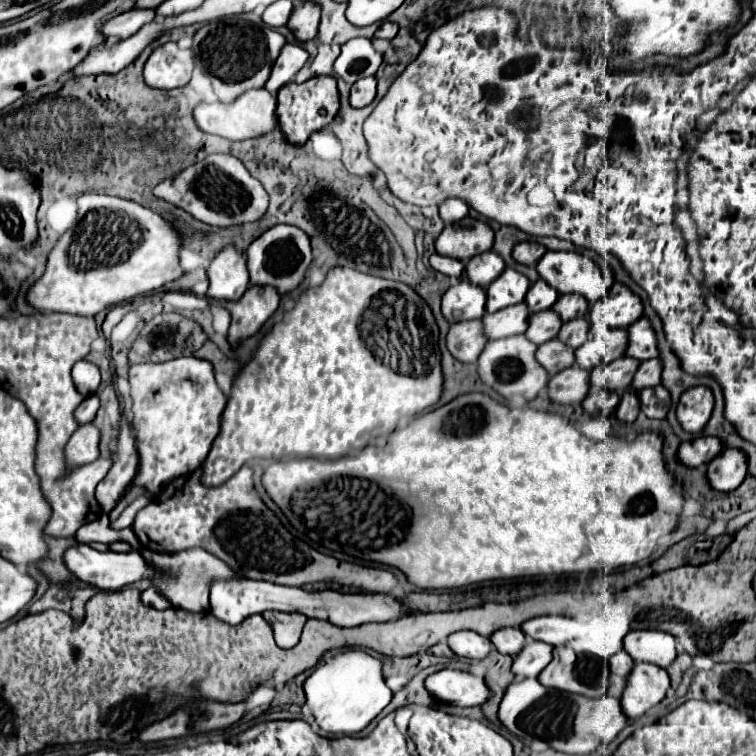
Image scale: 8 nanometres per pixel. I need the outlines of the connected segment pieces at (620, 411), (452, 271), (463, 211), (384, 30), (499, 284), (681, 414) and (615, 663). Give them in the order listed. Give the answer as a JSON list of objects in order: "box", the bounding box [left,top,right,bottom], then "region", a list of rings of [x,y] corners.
[{"box":[615,387,641,423],"region":[[[629,387],[629,389],[623,393],[621,403],[619,403],[619,407],[617,407],[615,415],[617,415],[617,419],[631,423],[631,421],[635,421],[635,419],[637,419],[639,409],[641,409],[641,407],[639,407],[639,397],[637,397],[637,391],[631,391],[631,387]]]},{"box":[431,253,465,277],"region":[[[433,253],[431,255],[431,267],[445,273],[445,275],[455,275],[455,277],[461,277],[463,271],[465,271],[465,265],[459,261],[459,259],[453,259],[453,257],[445,257],[445,255],[439,255],[439,253]]]},{"box":[439,199,469,223],"region":[[[447,199],[445,203],[441,203],[439,207],[439,213],[441,213],[441,219],[445,223],[455,223],[459,219],[463,219],[469,211],[469,205],[463,201],[463,199]]]},{"box":[375,21,399,39],"region":[[[383,21],[381,27],[375,31],[375,37],[381,37],[381,39],[393,39],[399,31],[399,25],[397,23],[391,23],[391,21]]]},{"box":[487,269,529,313],"region":[[[505,269],[487,289],[487,313],[495,313],[503,307],[517,305],[525,299],[525,293],[529,289],[529,279],[515,271],[515,269]]]},{"box":[677,385,713,433],"region":[[[697,385],[687,389],[681,395],[677,405],[677,419],[681,421],[683,429],[689,433],[699,433],[705,423],[709,421],[713,411],[713,393],[709,387]]]},{"box":[611,651,633,677],"region":[[[619,651],[619,653],[615,653],[613,657],[611,657],[611,671],[615,673],[615,675],[619,675],[619,677],[627,677],[629,673],[631,673],[631,669],[633,669],[633,659],[627,655],[627,651]]]}]

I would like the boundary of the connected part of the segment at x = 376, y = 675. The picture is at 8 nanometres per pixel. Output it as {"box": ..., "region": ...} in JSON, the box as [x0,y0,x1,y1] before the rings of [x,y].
{"box":[303,649,393,735],"region":[[[345,649],[327,663],[315,667],[305,679],[303,689],[307,699],[305,705],[311,709],[319,729],[327,735],[353,735],[363,731],[393,697],[391,689],[385,685],[381,661],[361,649]]]}

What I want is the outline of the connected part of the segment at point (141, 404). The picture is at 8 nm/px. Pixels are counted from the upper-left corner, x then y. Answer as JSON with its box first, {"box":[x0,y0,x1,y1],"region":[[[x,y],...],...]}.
{"box":[129,357,225,495],"region":[[[177,357],[163,363],[141,363],[131,365],[129,369],[129,385],[133,397],[133,425],[137,429],[137,449],[141,455],[139,473],[133,485],[149,487],[153,495],[157,495],[169,481],[193,473],[207,457],[212,443],[221,427],[221,413],[225,409],[225,395],[215,383],[213,365],[209,361],[197,357]]]}

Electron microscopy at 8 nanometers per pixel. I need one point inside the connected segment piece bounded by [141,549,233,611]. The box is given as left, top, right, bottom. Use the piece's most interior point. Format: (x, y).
(193, 570)

